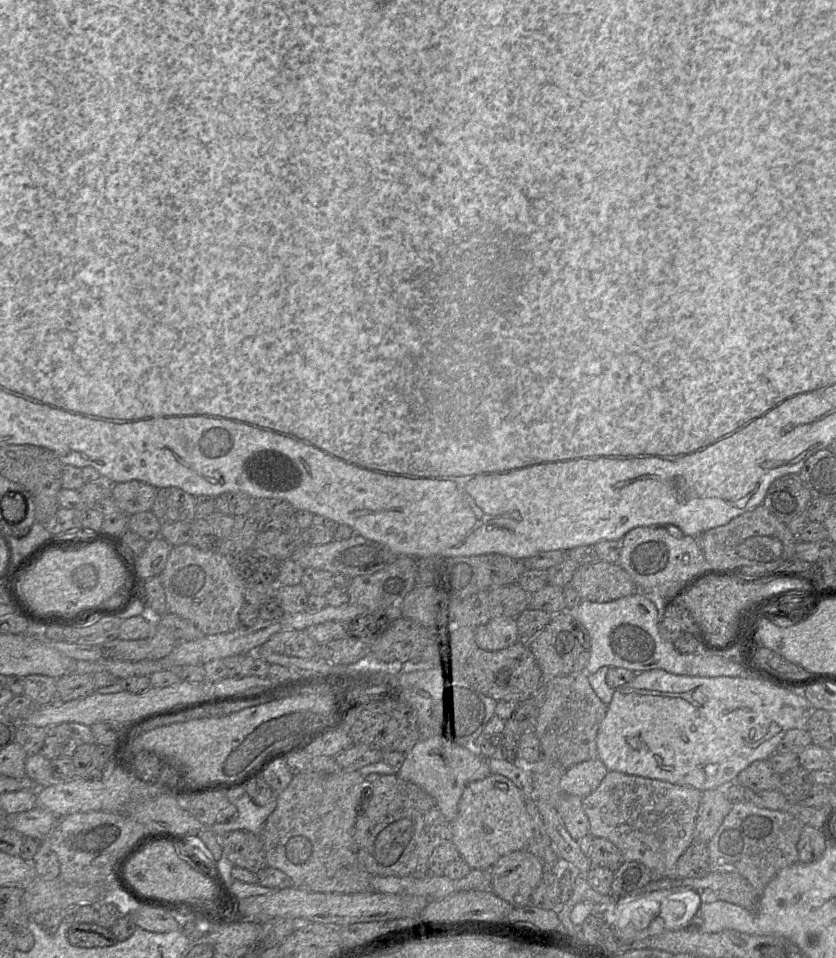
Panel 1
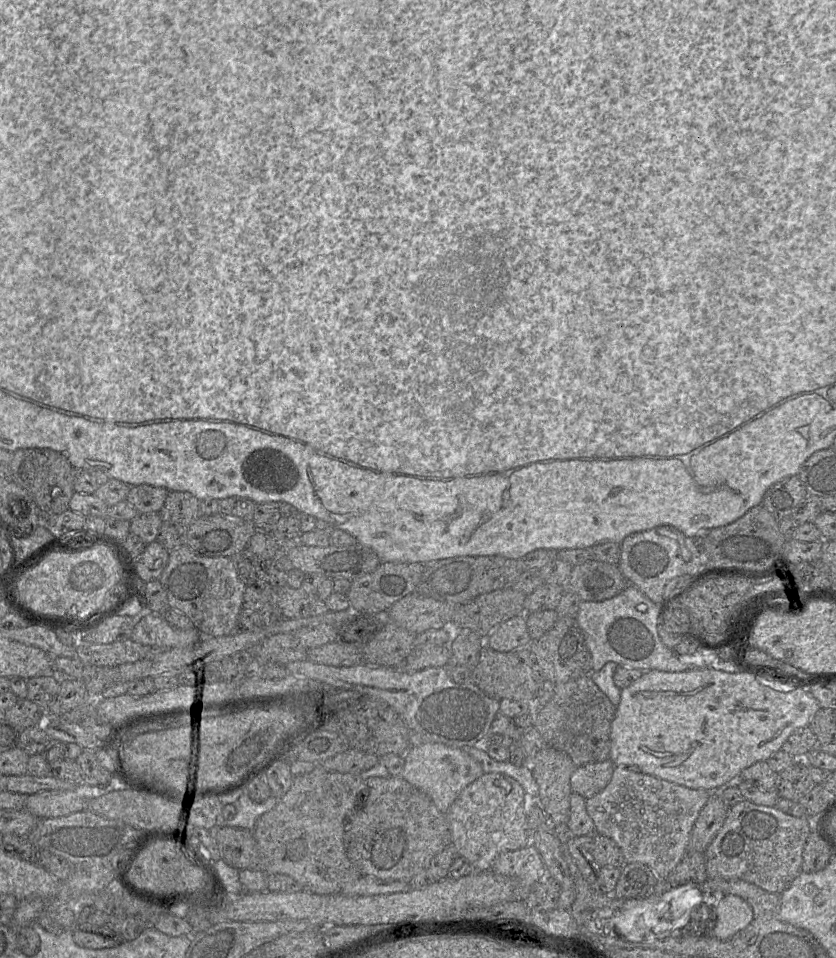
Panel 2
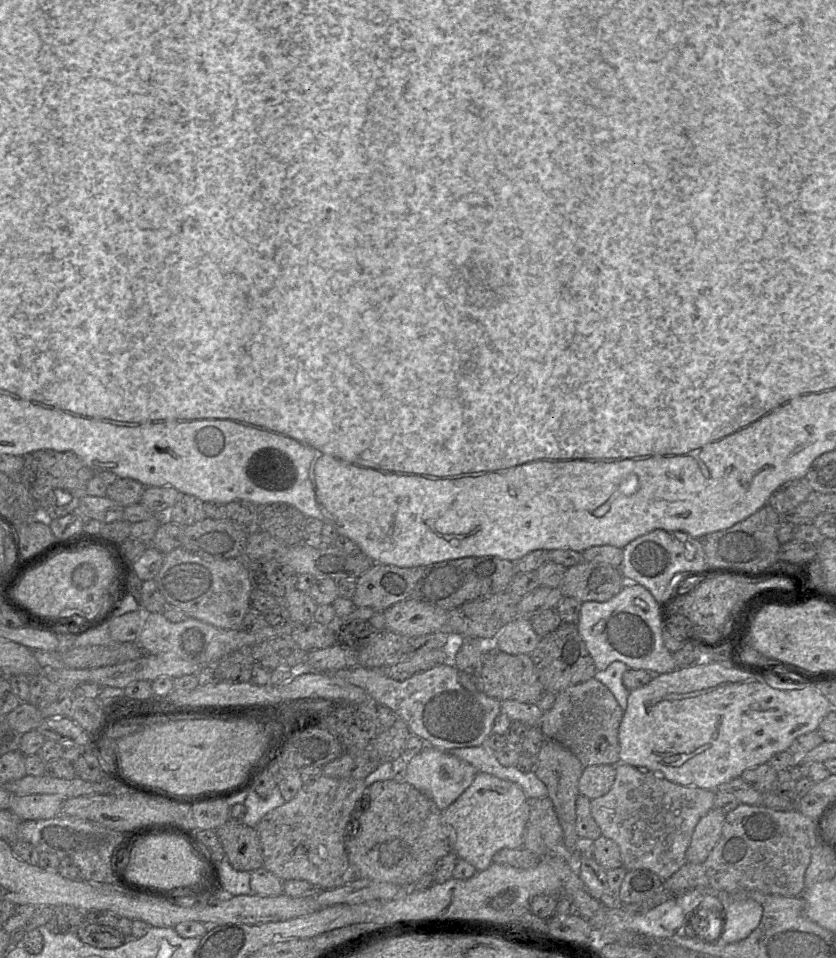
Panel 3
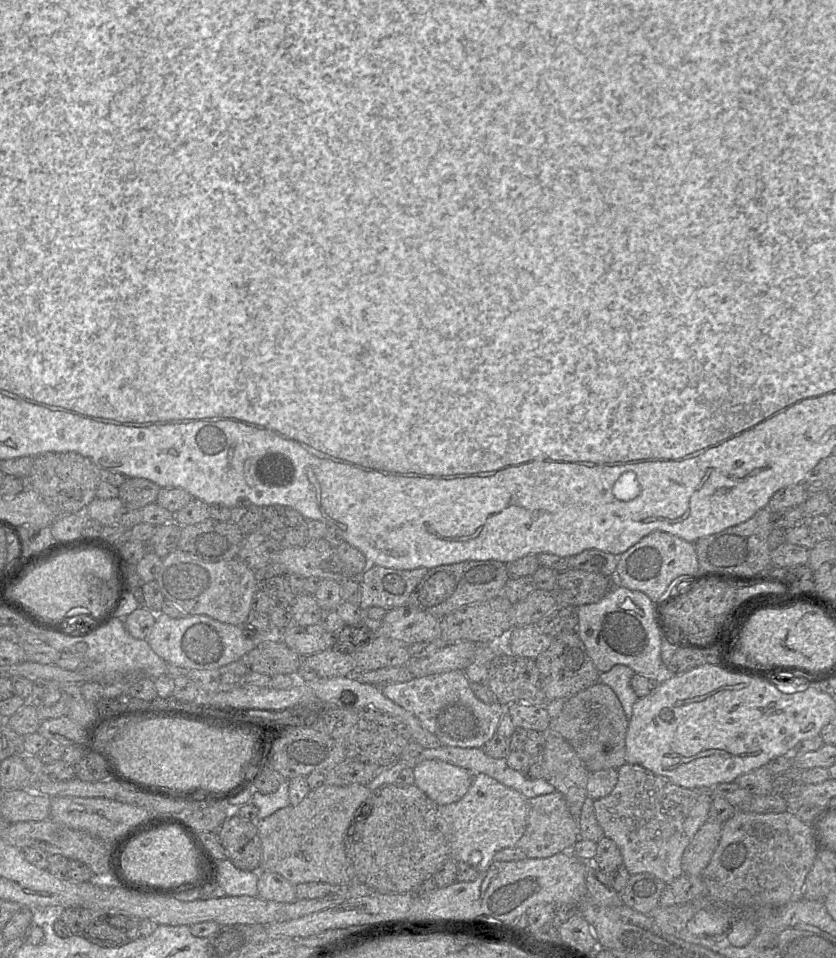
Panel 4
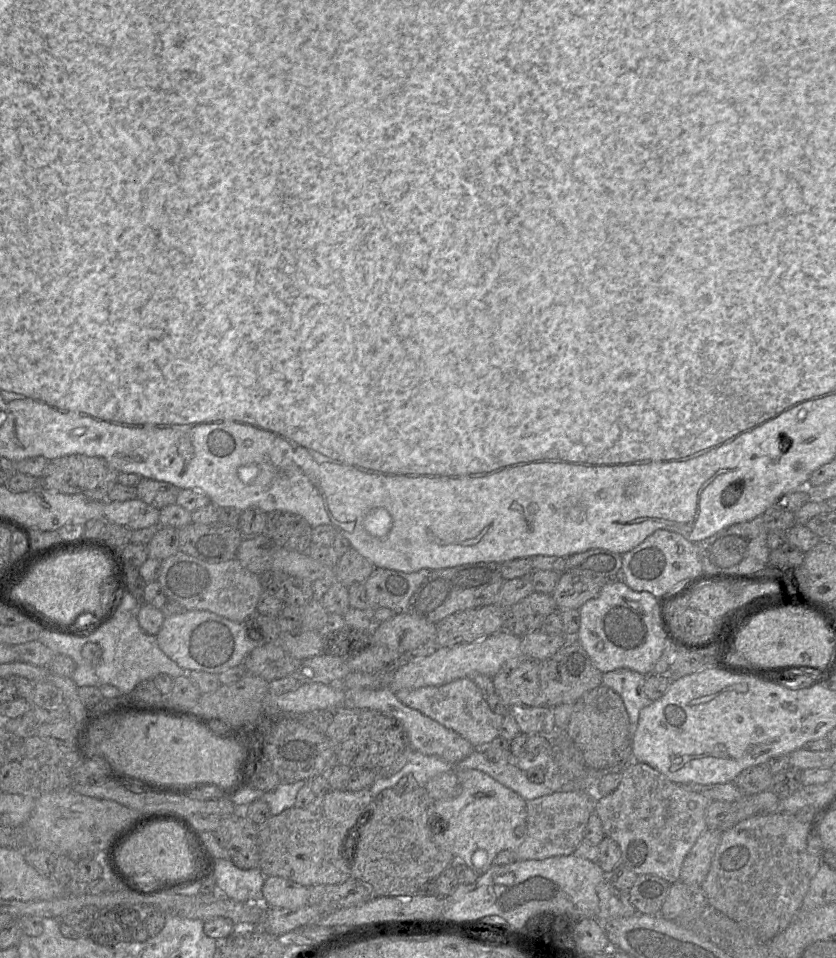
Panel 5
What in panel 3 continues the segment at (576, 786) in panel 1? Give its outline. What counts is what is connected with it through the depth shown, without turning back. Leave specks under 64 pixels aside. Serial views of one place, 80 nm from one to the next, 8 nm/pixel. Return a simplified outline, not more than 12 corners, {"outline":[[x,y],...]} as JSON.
{"outline":[[615,766],[584,767],[579,793],[593,800],[611,789]]}

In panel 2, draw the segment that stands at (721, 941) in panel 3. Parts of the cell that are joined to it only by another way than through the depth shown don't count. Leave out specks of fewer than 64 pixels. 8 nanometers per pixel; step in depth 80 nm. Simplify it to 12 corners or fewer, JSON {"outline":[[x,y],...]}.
{"outline":[[726,895],[707,915],[709,934],[726,940],[753,920],[751,906]]}

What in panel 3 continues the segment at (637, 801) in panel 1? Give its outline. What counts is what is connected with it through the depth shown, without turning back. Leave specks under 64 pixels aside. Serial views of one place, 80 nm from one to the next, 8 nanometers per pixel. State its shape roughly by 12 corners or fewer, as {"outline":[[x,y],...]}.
{"outline":[[618,763],[591,800],[627,871],[686,863],[715,791]]}

